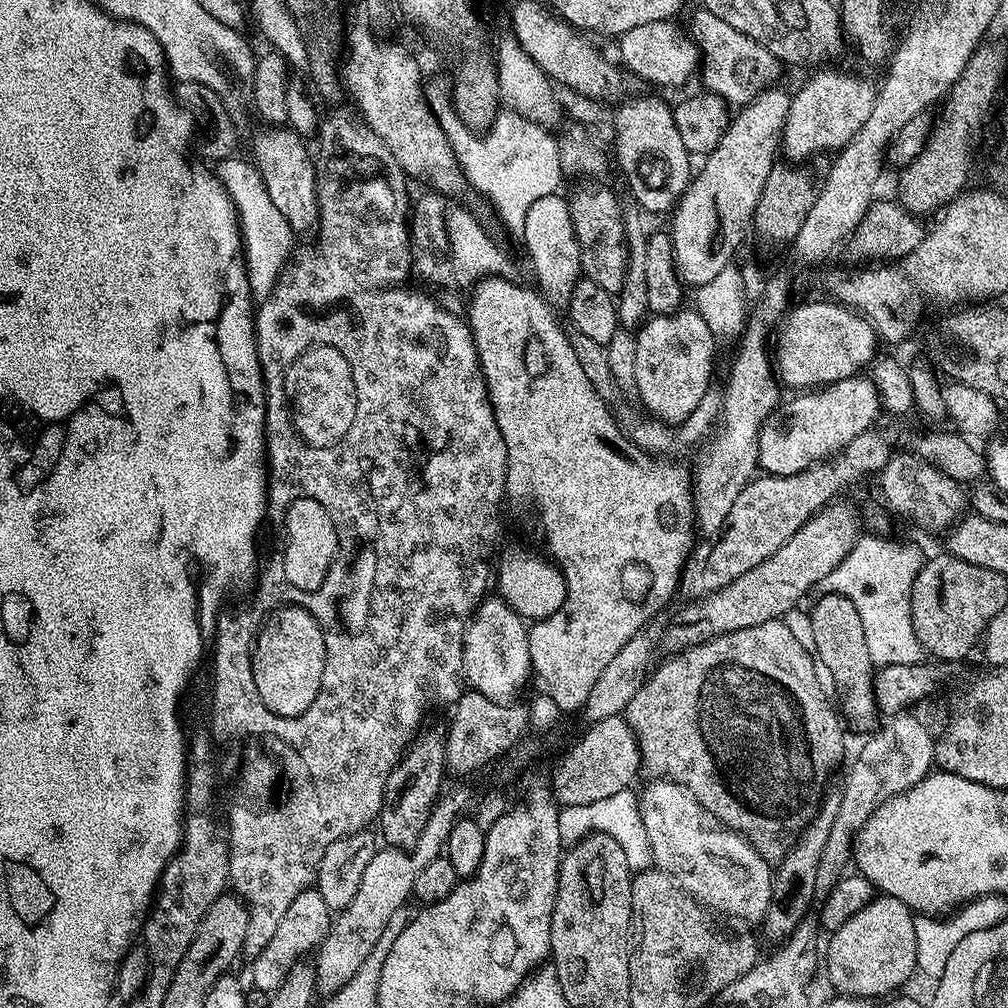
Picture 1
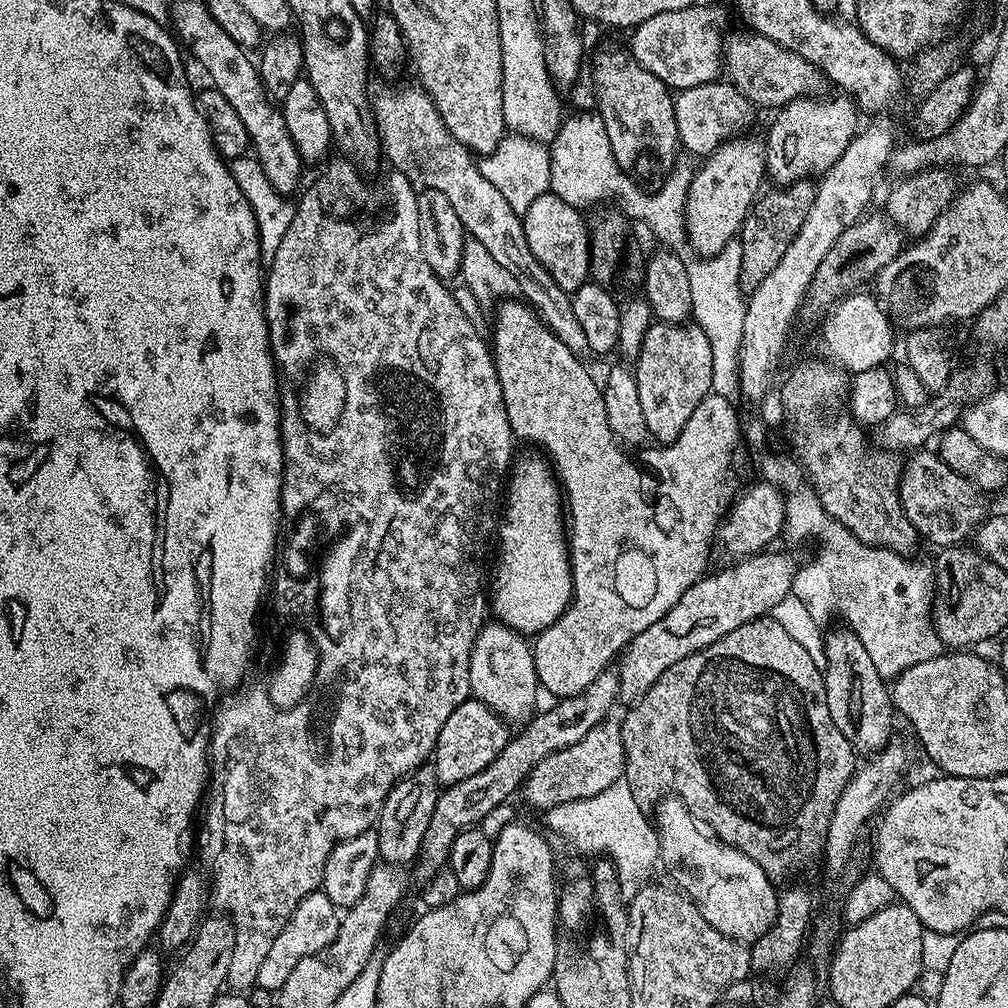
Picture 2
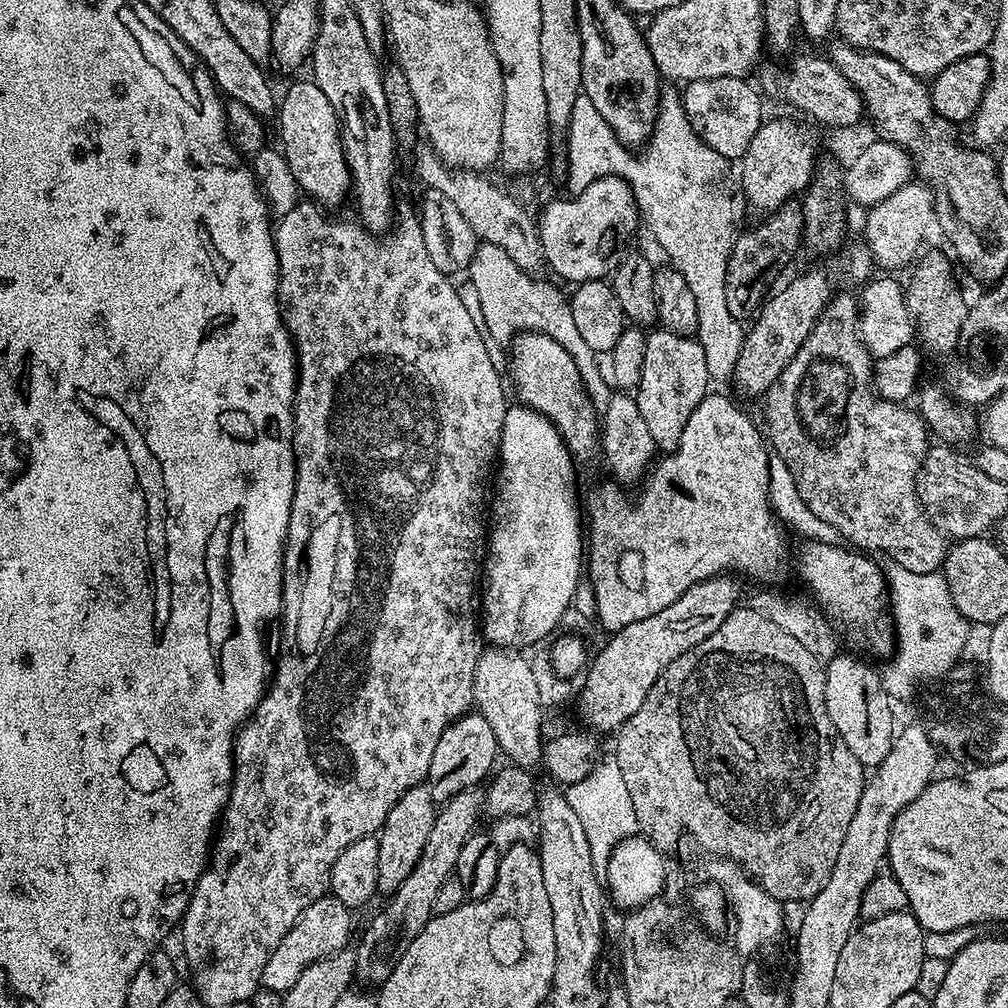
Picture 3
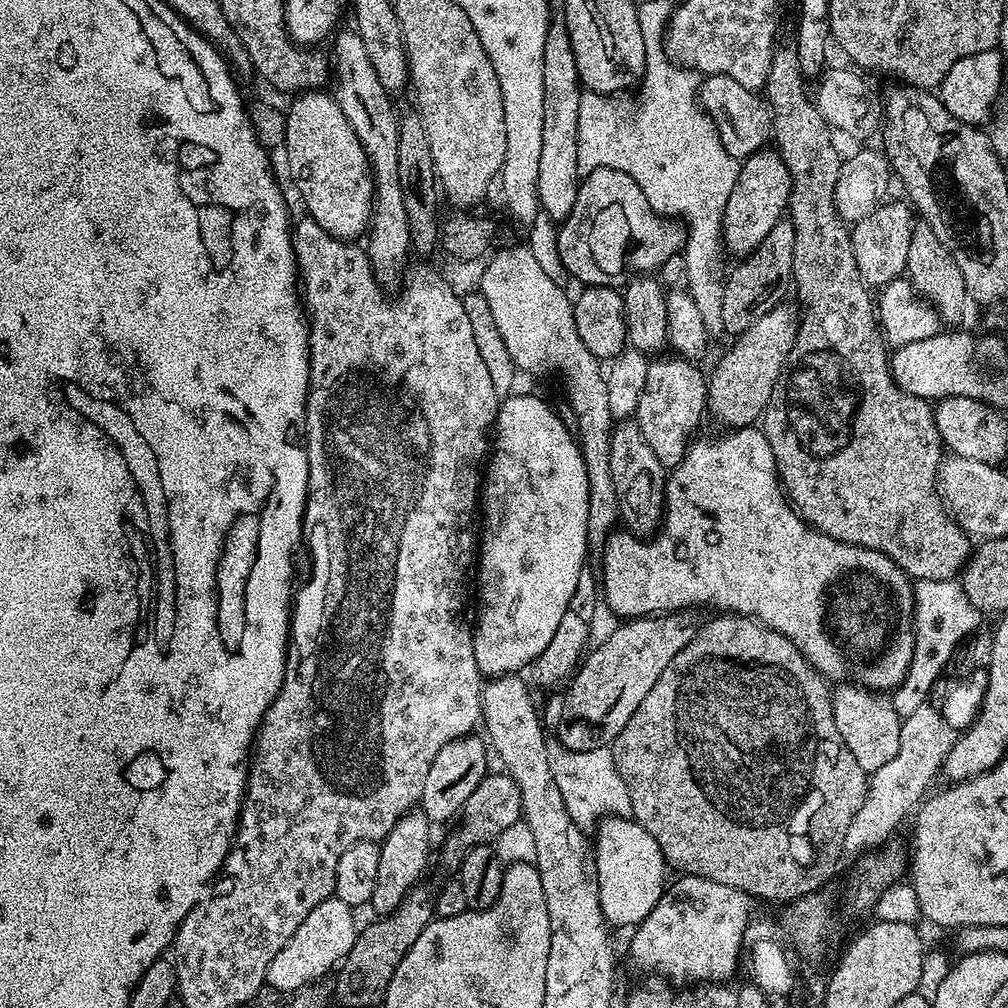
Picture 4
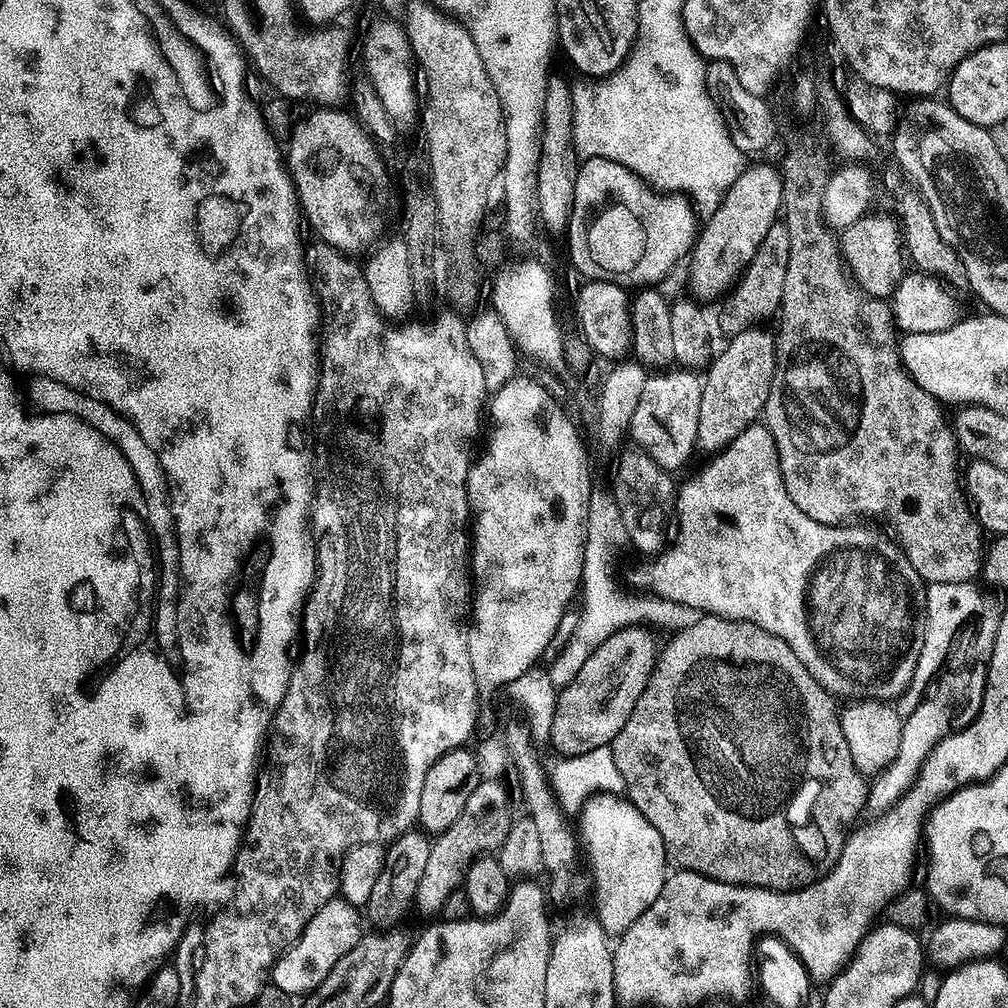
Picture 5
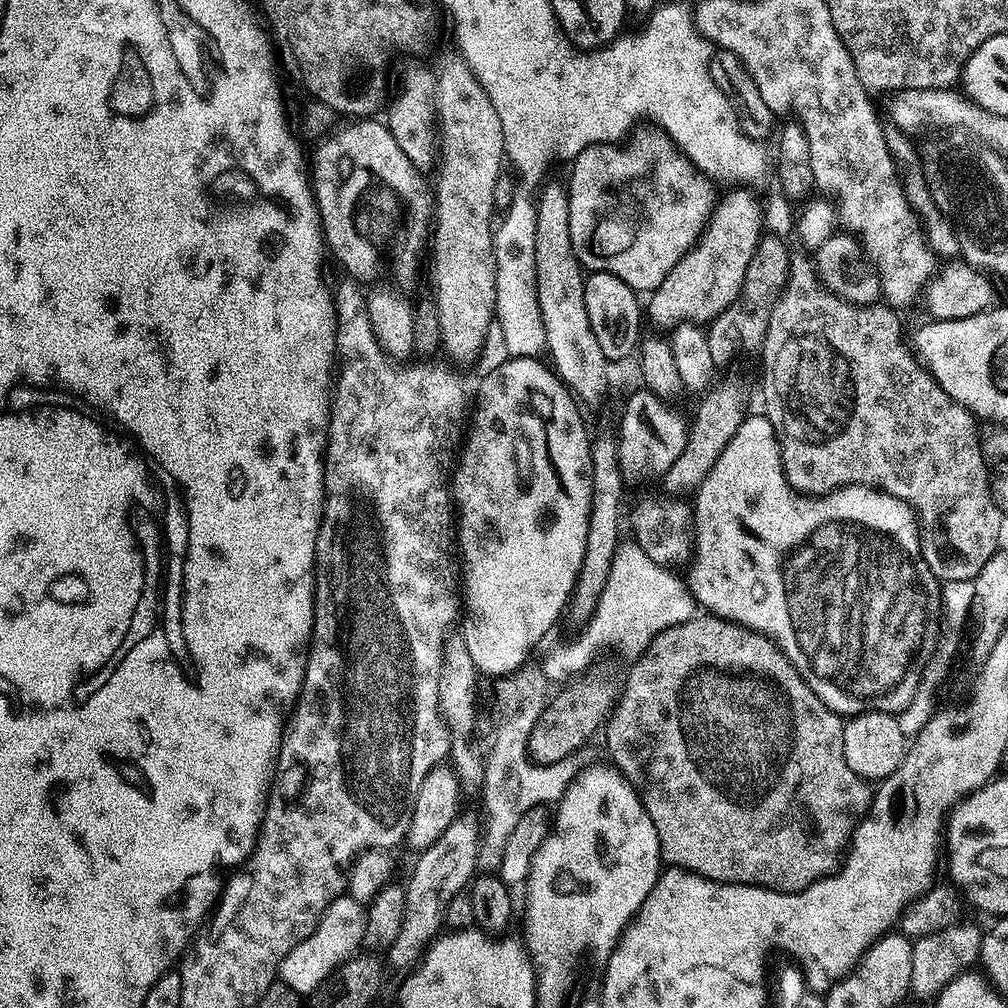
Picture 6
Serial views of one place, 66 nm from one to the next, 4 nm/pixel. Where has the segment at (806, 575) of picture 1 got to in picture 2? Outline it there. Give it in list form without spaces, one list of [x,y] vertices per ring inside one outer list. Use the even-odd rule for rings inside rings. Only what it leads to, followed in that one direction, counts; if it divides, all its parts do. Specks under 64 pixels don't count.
[[[772,551],[737,559],[721,572],[701,576],[654,626],[646,626],[642,634],[635,636],[618,656],[619,695],[625,696],[628,702],[635,701],[682,658],[718,642],[718,638],[730,634],[730,630],[738,630],[746,622],[769,615],[771,608],[788,600],[798,560],[784,552]]]

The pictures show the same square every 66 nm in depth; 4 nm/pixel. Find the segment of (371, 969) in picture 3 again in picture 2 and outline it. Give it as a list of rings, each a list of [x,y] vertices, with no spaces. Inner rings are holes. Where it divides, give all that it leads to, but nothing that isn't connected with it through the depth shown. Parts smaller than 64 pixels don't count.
[[[605,670],[602,674],[598,674],[598,678],[594,678],[594,682],[590,682],[590,686],[586,686],[586,690],[582,690],[573,696],[565,696],[557,699],[555,706],[545,712],[536,712],[527,724],[519,729],[520,732],[511,737],[505,748],[500,752],[498,758],[494,758],[494,762],[490,762],[482,770],[478,770],[478,774],[470,774],[470,778],[462,778],[462,782],[457,784],[449,784],[437,795],[436,805],[434,806],[434,818],[430,818],[430,826],[426,826],[426,838],[420,847],[420,855],[415,861],[417,881],[423,882],[431,878],[439,868],[445,867],[449,863],[448,855],[451,853],[451,847],[454,846],[454,838],[458,838],[458,834],[463,828],[470,828],[479,825],[482,818],[486,818],[486,814],[490,814],[490,810],[494,810],[494,806],[509,803],[512,791],[517,791],[518,785],[538,766],[538,762],[542,762],[542,758],[546,758],[550,754],[572,746],[574,742],[582,742],[582,738],[586,738],[586,734],[590,734],[590,730],[594,730],[594,726],[598,726],[603,720],[609,719],[612,708],[612,702],[619,695],[619,677],[612,670]]]

